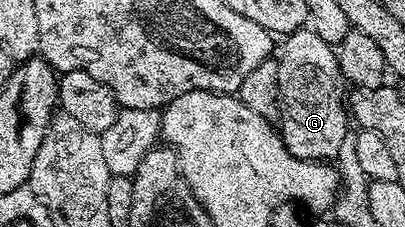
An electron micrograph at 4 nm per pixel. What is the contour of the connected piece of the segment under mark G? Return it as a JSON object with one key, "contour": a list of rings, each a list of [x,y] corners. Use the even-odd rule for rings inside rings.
{"contour":[[[310,29],[292,32],[283,40],[284,52],[278,55],[280,117],[278,130],[286,149],[299,159],[335,160],[342,141],[350,137],[350,111],[346,106],[346,80],[333,44],[322,41]]]}

